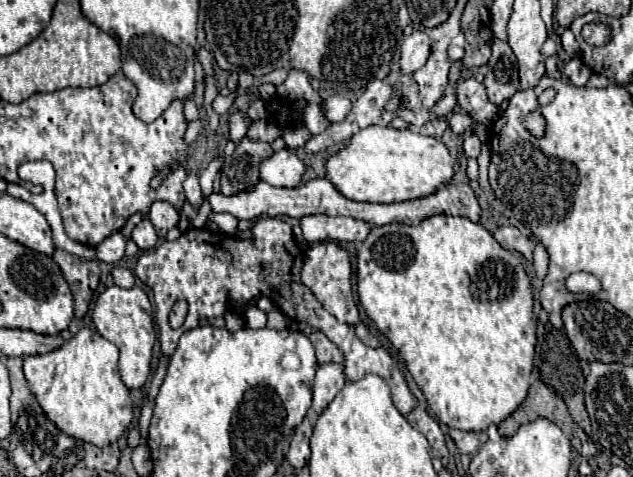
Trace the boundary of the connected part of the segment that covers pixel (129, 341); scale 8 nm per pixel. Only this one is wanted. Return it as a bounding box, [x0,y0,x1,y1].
[91,286,155,388]

